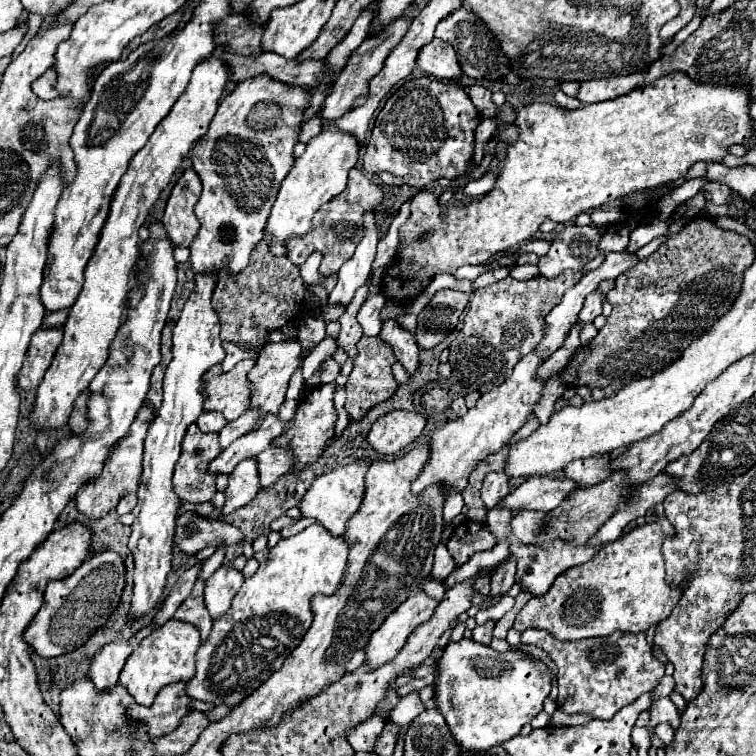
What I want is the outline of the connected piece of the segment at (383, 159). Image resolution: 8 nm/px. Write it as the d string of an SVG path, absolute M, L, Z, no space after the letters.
M432 77L410 79L392 93L392 97L386 101L382 111L378 113L376 125L372 129L372 135L364 153L364 169L368 173L388 171L400 177L406 185L416 189L422 189L424 185L440 177L454 179L458 175L464 175L472 161L474 129L478 123L480 123L480 115L460 85L436 81Z

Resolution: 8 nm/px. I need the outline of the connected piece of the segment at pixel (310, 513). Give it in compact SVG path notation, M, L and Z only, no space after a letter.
M354 461L350 465L338 467L334 471L328 471L312 481L308 491L304 493L298 509L302 517L316 517L316 521L334 537L340 537L344 533L346 521L358 511L358 505L362 503L362 489L364 489L364 475L370 467L368 461Z

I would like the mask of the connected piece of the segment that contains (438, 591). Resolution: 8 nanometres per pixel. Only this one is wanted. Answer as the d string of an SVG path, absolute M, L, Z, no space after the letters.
M428 579L428 581L422 581L422 583L424 583L422 589L424 589L424 593L426 593L428 597L432 597L432 599L436 599L436 601L442 599L442 595L444 595L444 585L442 585L440 581Z

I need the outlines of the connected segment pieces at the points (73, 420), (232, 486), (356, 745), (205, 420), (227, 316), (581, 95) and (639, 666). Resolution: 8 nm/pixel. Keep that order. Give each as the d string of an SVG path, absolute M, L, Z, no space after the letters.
M82 391L78 395L78 399L74 401L74 409L72 409L70 417L68 417L68 425L70 425L70 429L74 433L82 433L86 429L86 425L88 425L88 417L86 417L86 401L88 401L88 395L90 395L88 391Z
M246 459L246 461L240 461L236 465L236 469L230 473L228 487L226 487L226 493L224 493L226 501L224 501L224 507L222 507L222 515L228 515L228 513L236 511L238 507L244 507L262 489L262 487L258 487L256 469L258 467L254 465L254 459Z
M372 715L364 723L348 729L346 741L352 745L354 751L372 751L384 729L384 723L386 719L382 719L380 715Z
M202 413L202 417L198 417L196 425L204 433L212 433L212 431L218 433L226 425L226 421L222 421L222 413Z
M270 235L254 247L250 265L240 273L226 271L226 265L220 269L218 285L214 289L212 305L220 317L220 337L222 341L232 341L242 349L262 349L268 343L268 333L292 325L298 319L296 315L308 315L310 307L306 303L308 285L300 277L300 269L288 261L288 257L274 257L270 253Z
M646 71L634 73L634 75L620 75L612 79L588 79L580 83L580 89L576 93L576 99L582 103L598 103L598 101L608 101L616 99L620 95L626 95L638 83L644 79Z
M526 629L520 635L520 643L544 649L550 655L550 659L556 663L556 667L558 667L556 703L558 703L558 707L562 707L568 713L590 713L594 719L610 719L622 707L636 701L642 693L652 691L664 677L664 663L660 663L652 657L652 649L650 649L644 633L616 631L606 637L594 637L594 639L582 639L582 641L558 641L556 637L550 637L550 633L546 633L546 631Z

